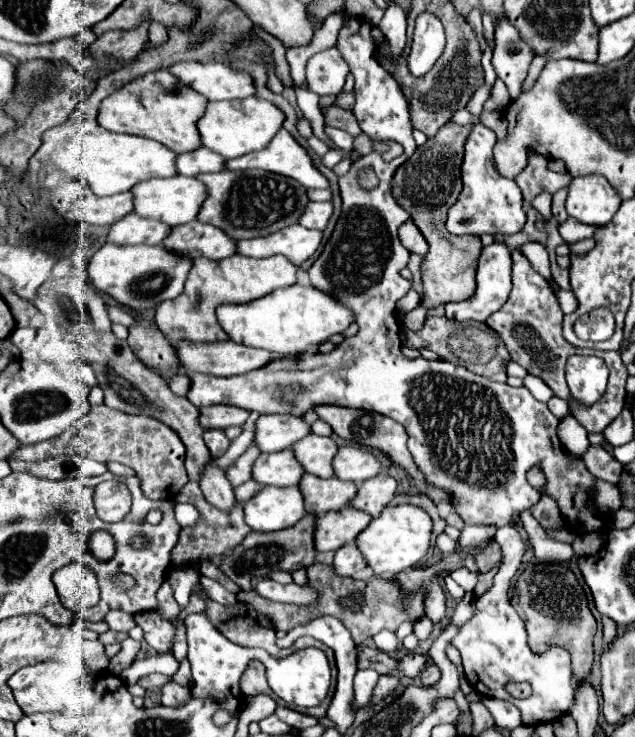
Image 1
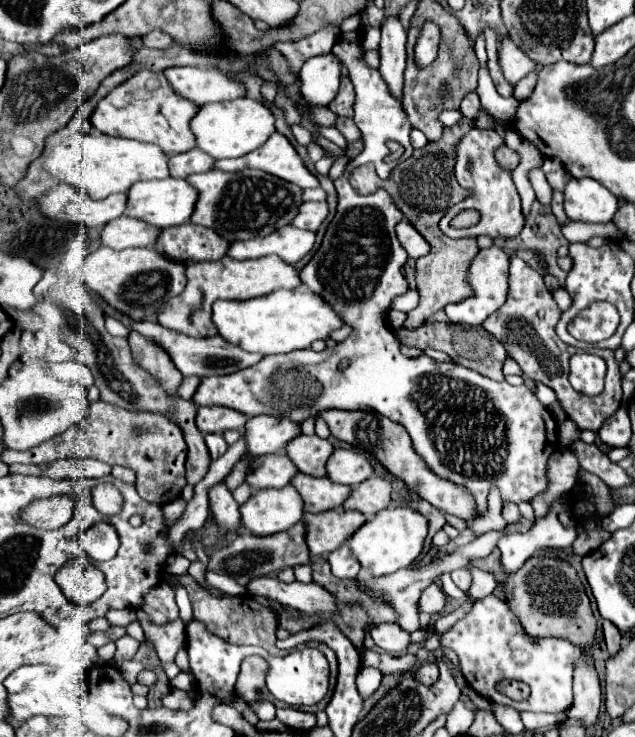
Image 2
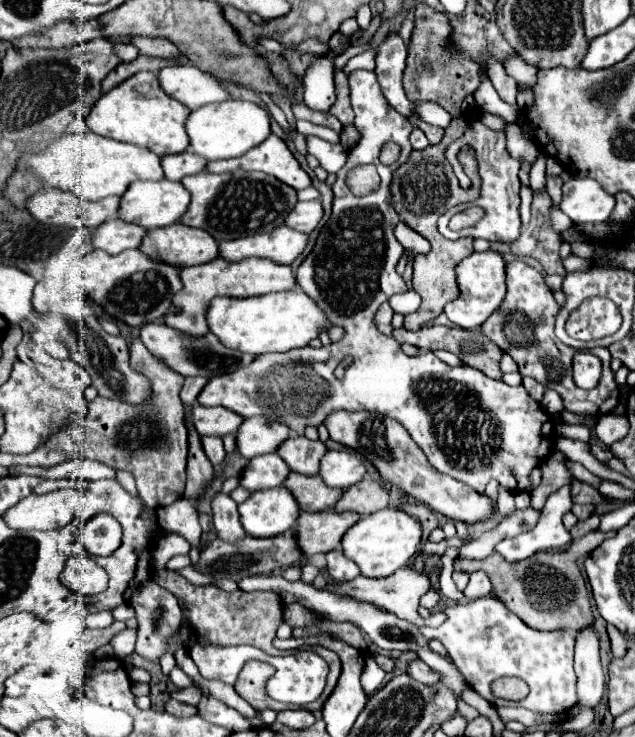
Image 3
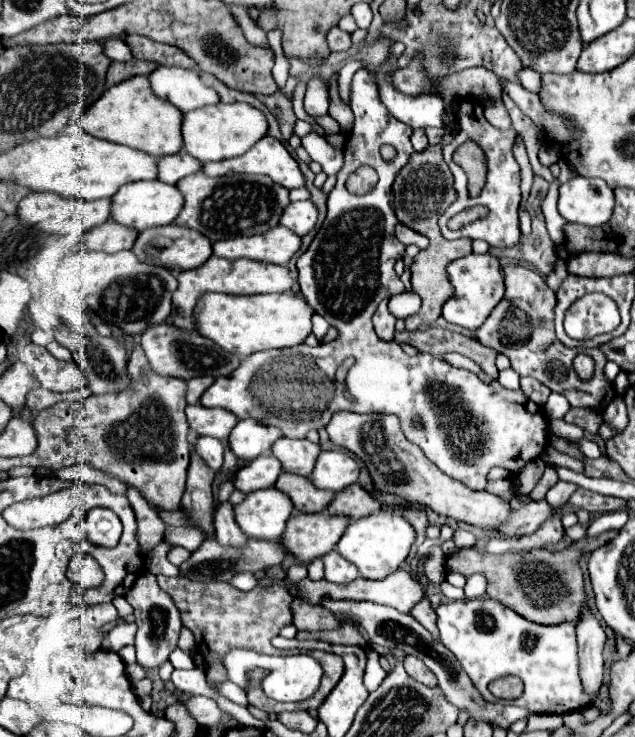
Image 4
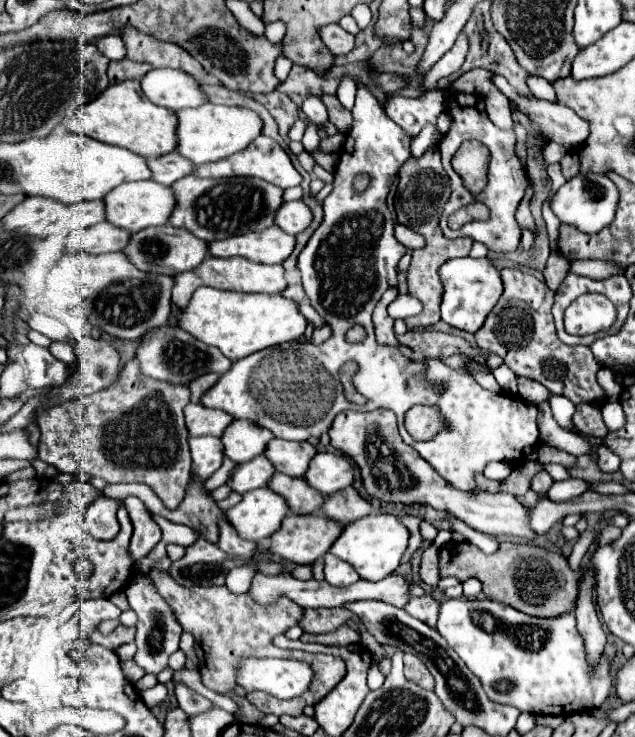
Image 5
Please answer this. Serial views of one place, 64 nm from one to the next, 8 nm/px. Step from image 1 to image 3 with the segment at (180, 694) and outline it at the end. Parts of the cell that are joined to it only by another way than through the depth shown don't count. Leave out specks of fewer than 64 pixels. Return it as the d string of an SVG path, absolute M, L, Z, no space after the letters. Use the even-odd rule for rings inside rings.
M170 698L170 700L166 702L166 710L168 710L170 714L174 714L174 716L192 716L192 714L196 714L196 708L194 708L194 706L184 704L184 702L178 702L178 700L174 700L174 698Z

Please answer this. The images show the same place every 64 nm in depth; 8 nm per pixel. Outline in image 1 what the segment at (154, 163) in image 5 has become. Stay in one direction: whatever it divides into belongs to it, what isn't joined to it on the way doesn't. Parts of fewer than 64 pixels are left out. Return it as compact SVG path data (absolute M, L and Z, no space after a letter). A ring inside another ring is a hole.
M200 146L198 150L180 154L178 160L176 160L176 168L178 168L178 174L198 176L202 172L220 172L220 170L224 170L224 162L226 162L224 156L220 156L218 152L214 152L206 146Z

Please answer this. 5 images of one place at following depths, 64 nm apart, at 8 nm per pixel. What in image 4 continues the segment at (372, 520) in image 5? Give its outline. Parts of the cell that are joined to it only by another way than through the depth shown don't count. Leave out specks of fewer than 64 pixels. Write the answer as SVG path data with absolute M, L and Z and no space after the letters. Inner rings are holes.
M380 510L376 514L370 514L368 518L360 518L360 520L352 520L344 532L344 536L340 538L336 550L350 560L352 564L358 566L360 576L364 578L386 578L392 572L396 572L400 568L400 564L406 560L406 556L410 554L410 548L416 540L416 530L412 528L412 524L398 512L398 510Z

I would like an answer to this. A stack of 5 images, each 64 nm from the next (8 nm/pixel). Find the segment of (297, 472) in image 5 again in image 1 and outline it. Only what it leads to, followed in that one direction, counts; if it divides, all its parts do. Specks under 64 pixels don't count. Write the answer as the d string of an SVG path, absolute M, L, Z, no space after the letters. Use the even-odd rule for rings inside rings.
M308 434L304 440L292 446L296 460L304 464L304 470L316 474L320 478L334 478L332 460L338 452L338 444L332 438L320 438L316 434Z

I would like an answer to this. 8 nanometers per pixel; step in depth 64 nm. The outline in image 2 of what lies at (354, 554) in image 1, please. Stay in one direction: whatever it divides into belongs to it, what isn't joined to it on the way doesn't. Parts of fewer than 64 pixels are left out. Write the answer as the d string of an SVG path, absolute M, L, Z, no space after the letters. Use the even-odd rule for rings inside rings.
M342 544L338 550L334 550L328 556L328 562L332 566L332 574L338 578L356 578L360 570L360 562L352 556L348 544Z

